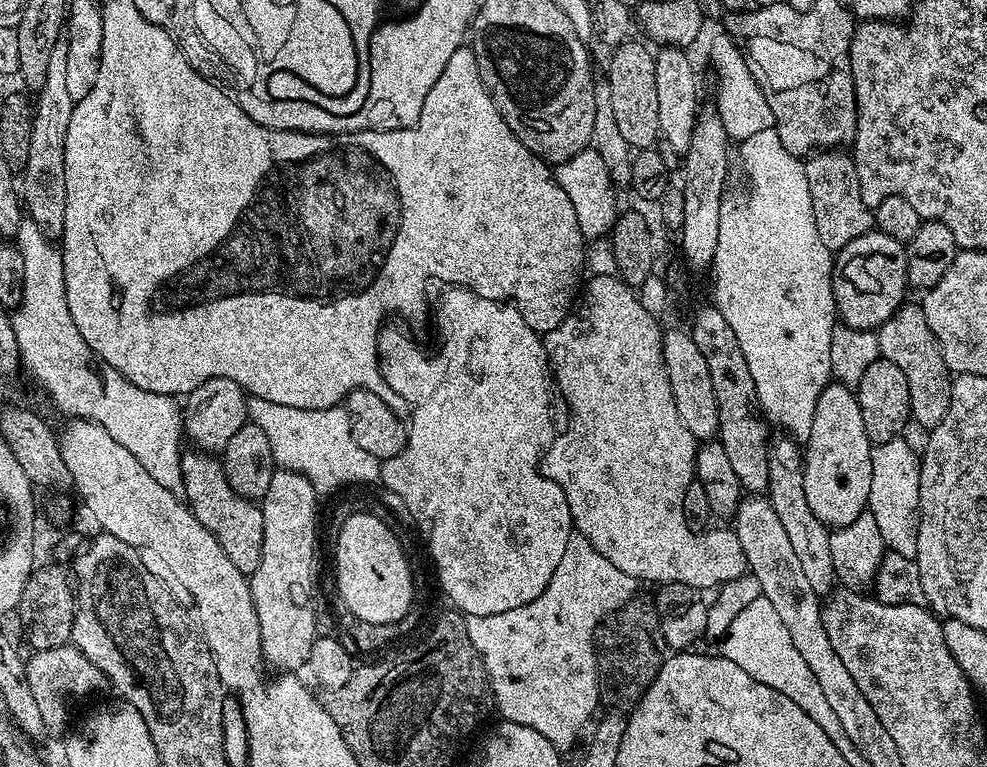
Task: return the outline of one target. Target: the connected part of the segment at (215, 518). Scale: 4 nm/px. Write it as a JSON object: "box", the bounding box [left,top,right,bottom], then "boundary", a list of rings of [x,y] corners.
{"box":[180,450,264,577],"boundary":[[[199,450],[185,451],[180,458],[184,486],[183,499],[186,501],[194,518],[218,538],[218,546],[226,550],[226,558],[238,566],[243,576],[251,577],[262,562],[262,538],[264,537],[264,510],[259,503],[247,500],[230,482],[224,473],[224,465],[215,455]]]}

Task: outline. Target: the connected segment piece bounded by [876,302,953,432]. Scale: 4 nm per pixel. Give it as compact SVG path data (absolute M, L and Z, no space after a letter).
M906 302L877 329L879 350L882 358L901 368L908 382L911 419L924 427L925 431L935 429L949 410L952 373L946 366L941 344L926 323L923 307Z

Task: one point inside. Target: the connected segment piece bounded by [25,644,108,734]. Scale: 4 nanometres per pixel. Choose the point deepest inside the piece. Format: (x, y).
(55, 676)

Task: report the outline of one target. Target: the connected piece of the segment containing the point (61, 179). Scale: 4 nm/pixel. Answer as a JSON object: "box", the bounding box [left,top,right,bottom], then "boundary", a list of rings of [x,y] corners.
{"box":[22,43,73,238],"boundary":[[[66,43],[54,46],[54,54],[50,54],[50,67],[46,70],[46,82],[40,88],[34,100],[32,129],[30,130],[30,154],[26,166],[22,169],[22,204],[27,215],[50,238],[60,238],[64,234],[66,222],[66,130],[70,126],[73,100],[66,91]]]}

